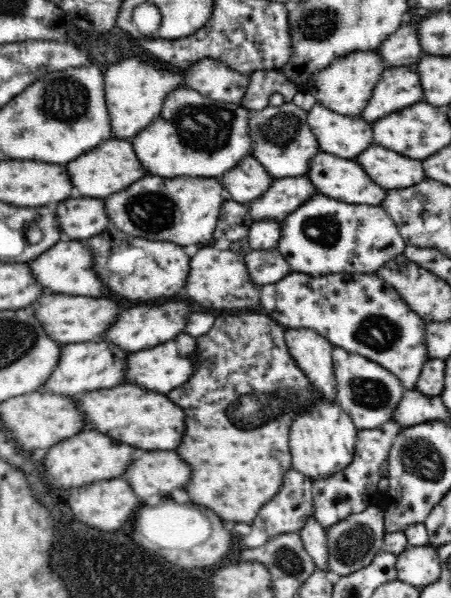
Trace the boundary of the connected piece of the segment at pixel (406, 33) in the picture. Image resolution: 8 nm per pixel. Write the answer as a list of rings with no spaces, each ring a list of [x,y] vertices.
[[[414,26],[398,28],[388,40],[376,49],[385,66],[408,66],[414,64],[420,56],[420,40]]]

